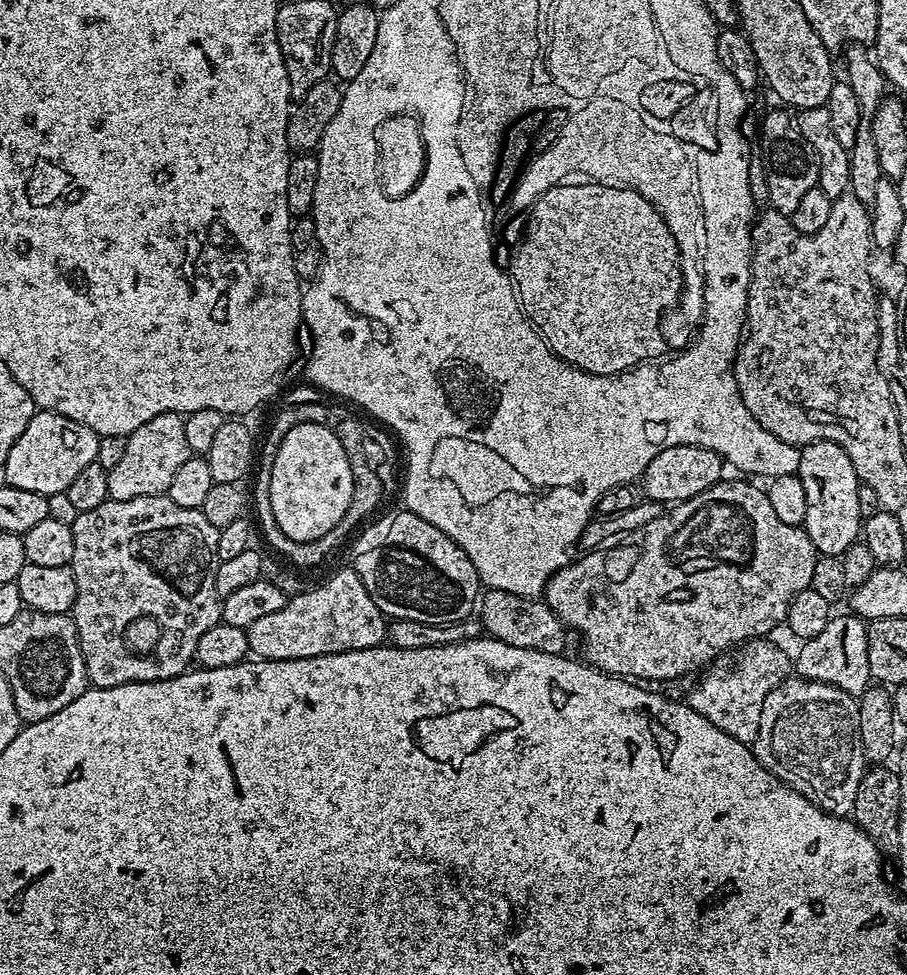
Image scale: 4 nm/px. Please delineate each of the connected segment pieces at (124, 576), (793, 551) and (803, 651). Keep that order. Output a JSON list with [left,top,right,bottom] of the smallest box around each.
[[70,494,221,688],[542,479,818,682],[794,614,870,697]]

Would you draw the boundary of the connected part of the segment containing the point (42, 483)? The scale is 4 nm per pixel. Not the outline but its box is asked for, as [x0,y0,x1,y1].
[2,410,101,497]

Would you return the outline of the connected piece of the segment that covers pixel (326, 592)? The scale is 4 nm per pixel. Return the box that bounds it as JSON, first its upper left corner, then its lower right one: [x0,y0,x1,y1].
[246,566,386,660]

